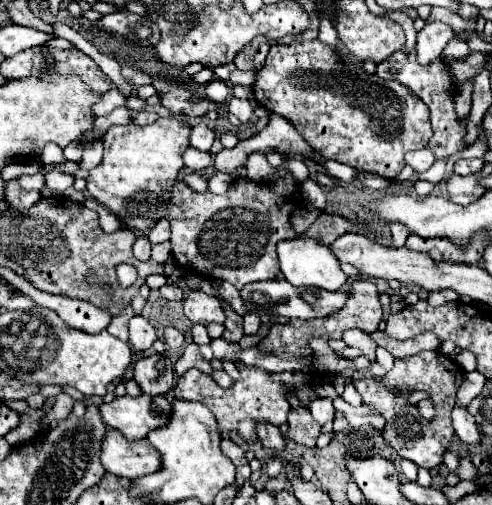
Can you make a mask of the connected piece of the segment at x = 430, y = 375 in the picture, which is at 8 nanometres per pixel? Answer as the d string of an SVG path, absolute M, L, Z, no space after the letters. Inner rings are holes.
M426 351L426 353L406 357L406 359L396 359L392 371L388 371L380 379L374 379L374 377L354 379L352 385L360 393L362 403L368 405L370 409L378 411L386 419L386 427L382 431L384 441L402 459L410 459L418 467L432 469L442 461L444 451L450 447L450 441L454 437L450 411L454 407L458 375L462 375L462 371L456 371L454 361L444 359L444 355L440 355L440 353ZM412 391L424 391L430 397L430 401L434 403L434 411L436 411L434 419L424 419L418 411L418 405L408 403Z

